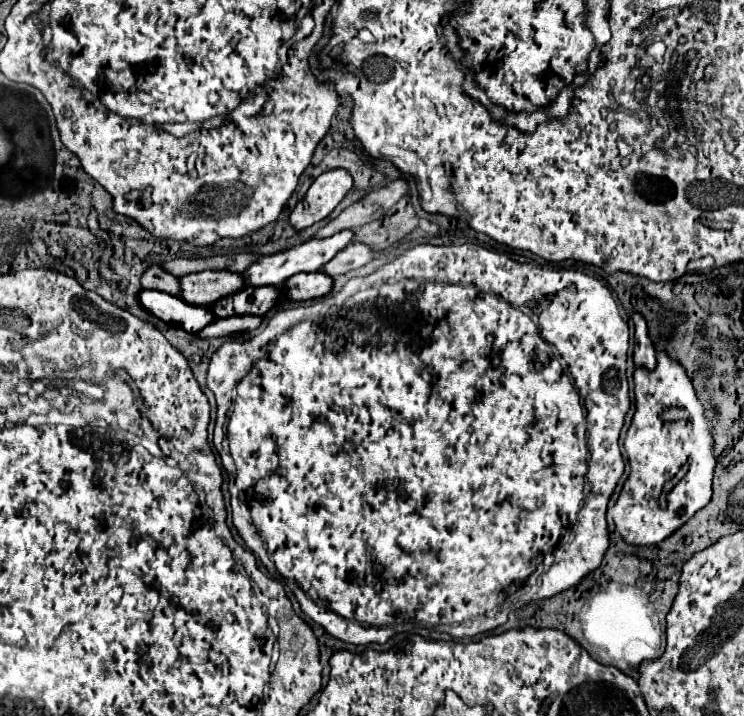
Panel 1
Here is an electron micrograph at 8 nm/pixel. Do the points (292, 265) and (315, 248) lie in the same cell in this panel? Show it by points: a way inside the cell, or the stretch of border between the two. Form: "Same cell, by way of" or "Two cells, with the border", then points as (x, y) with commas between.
Same cell, by way of (301, 255)

